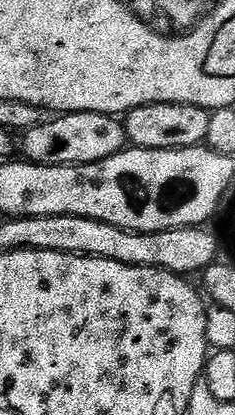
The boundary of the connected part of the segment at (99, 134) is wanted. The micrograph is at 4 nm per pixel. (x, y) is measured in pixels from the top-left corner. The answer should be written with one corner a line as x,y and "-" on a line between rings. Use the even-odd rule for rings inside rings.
62,113
41,124
26,129
19,141
19,149
24,160
35,165
90,165
126,148
124,124
116,116
108,113

